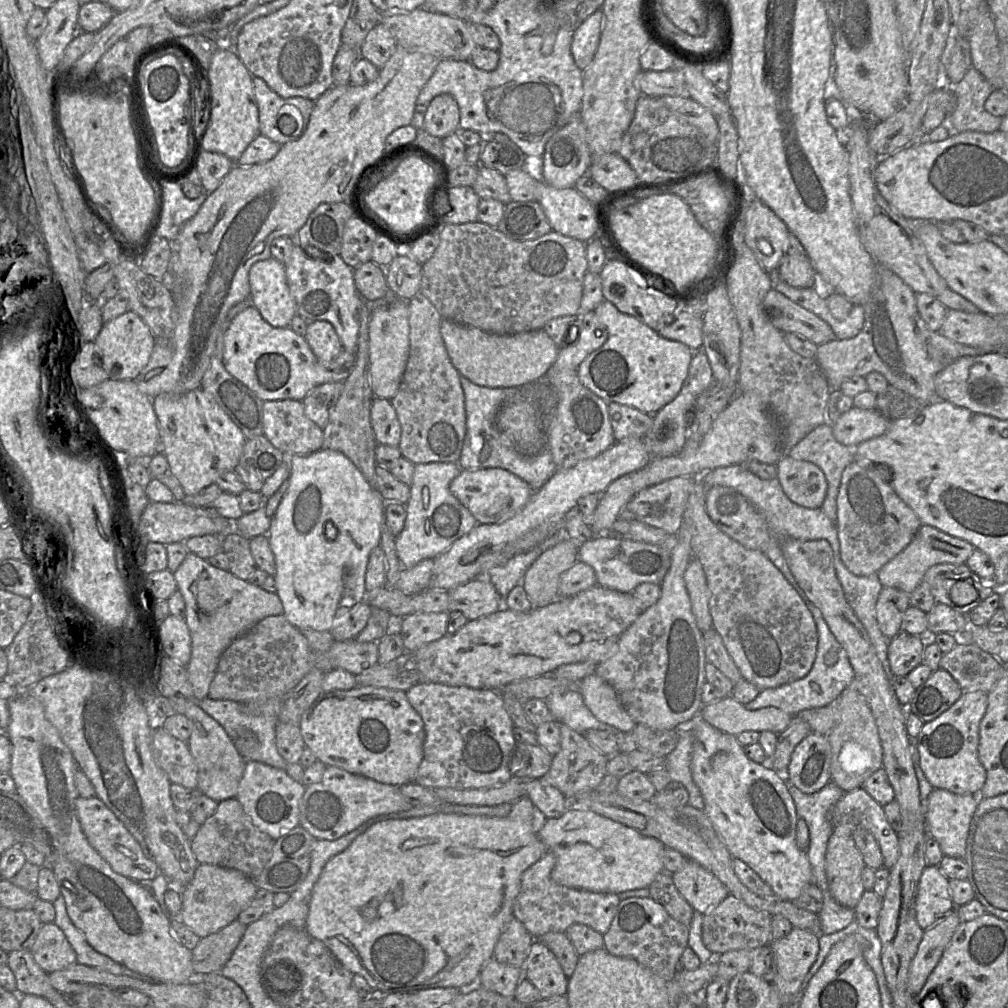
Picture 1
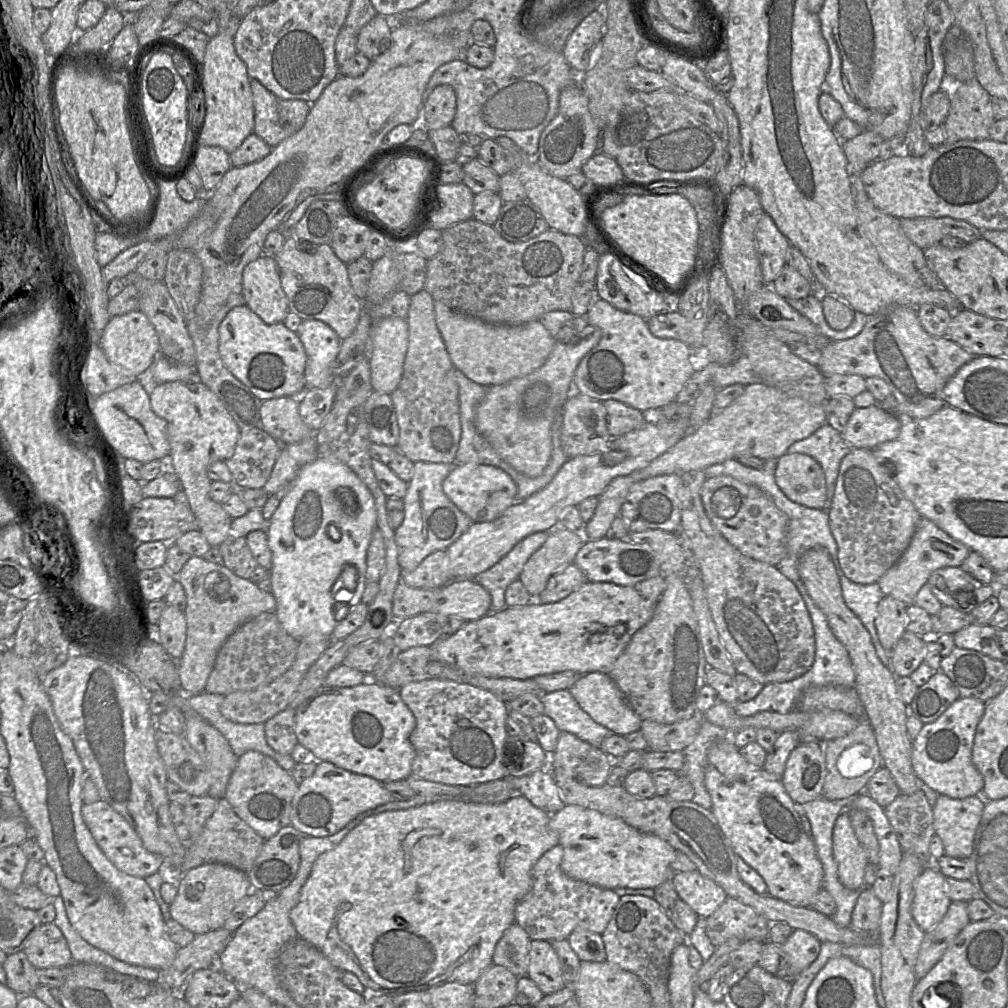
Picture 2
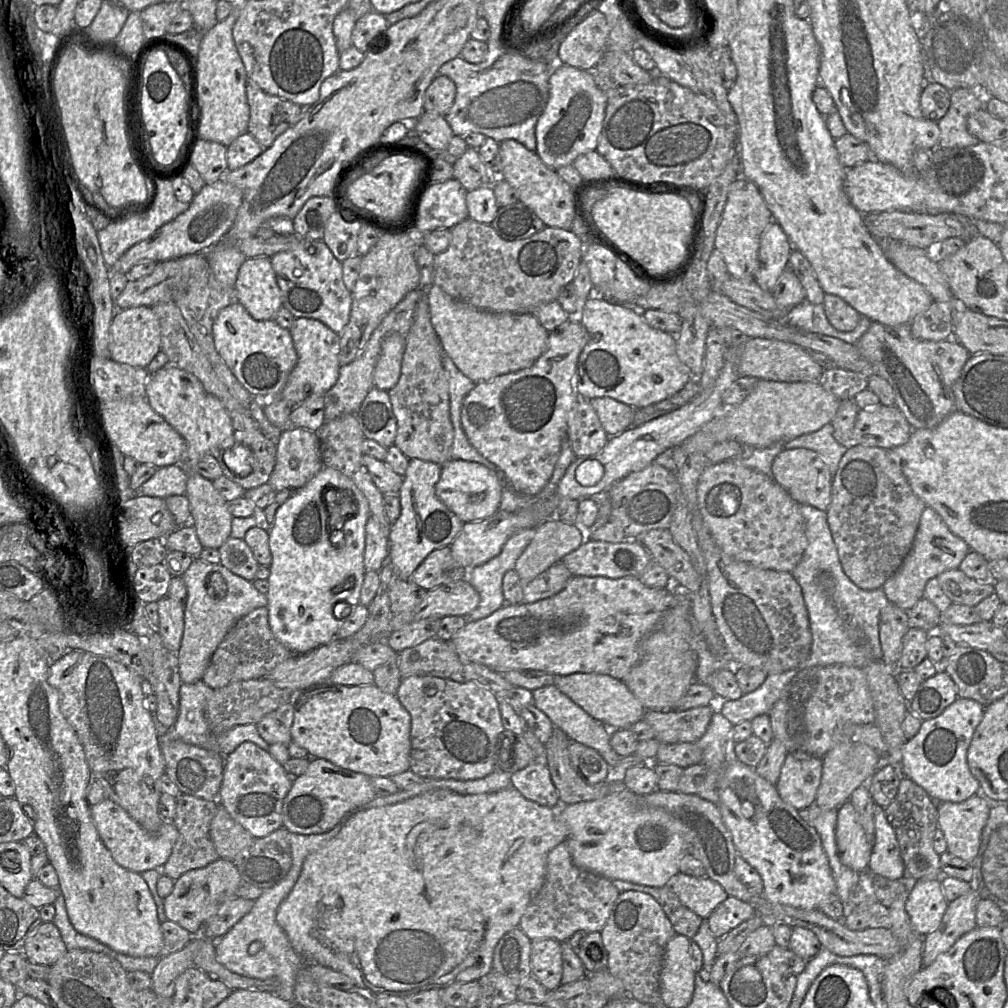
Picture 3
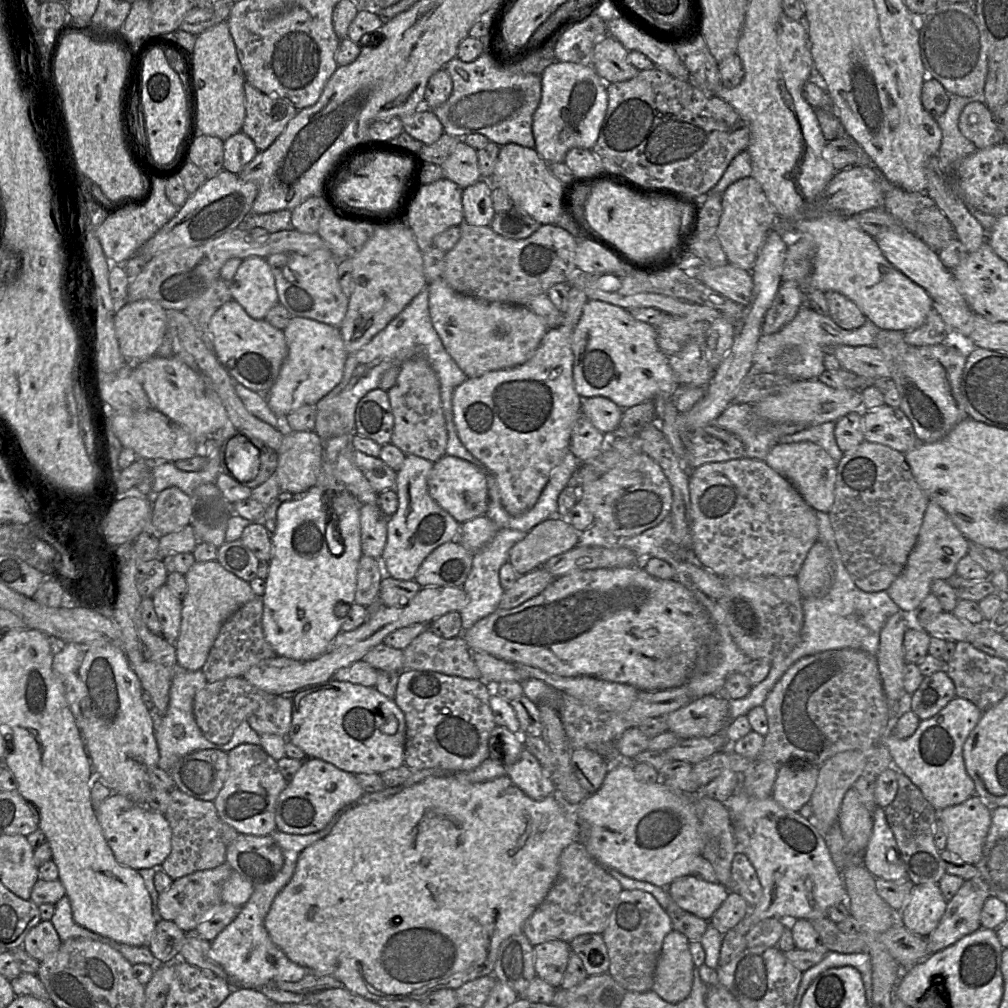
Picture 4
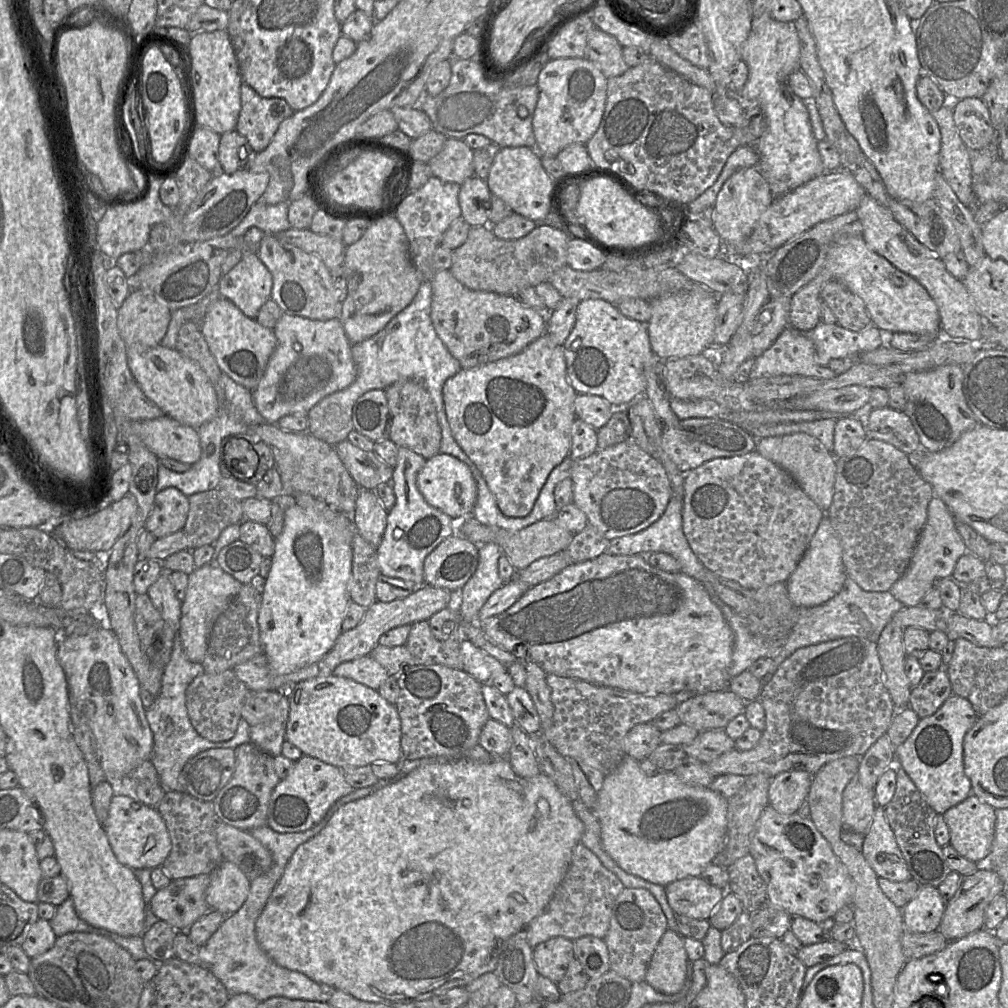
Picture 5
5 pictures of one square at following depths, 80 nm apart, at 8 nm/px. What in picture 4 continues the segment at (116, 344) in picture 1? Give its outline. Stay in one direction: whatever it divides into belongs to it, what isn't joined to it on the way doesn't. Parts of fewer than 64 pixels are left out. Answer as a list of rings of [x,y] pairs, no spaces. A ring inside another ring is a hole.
[[[152,300],[124,301],[114,315],[114,329],[122,356],[127,363],[140,363],[156,356],[167,332],[166,310]]]

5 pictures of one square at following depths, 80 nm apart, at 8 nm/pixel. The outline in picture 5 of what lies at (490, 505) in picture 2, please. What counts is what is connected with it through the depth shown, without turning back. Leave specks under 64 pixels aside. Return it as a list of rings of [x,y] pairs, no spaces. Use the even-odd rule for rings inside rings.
[[[438,453],[427,459],[417,475],[417,487],[429,505],[454,521],[471,517],[477,499],[477,483],[469,466],[458,458]]]

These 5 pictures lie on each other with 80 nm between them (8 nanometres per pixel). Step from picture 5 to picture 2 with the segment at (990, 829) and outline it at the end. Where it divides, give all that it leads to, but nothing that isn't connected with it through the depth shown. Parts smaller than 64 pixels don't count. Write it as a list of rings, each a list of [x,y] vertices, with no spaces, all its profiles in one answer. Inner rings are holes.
[[[938,795],[933,805],[934,829],[944,847],[946,855],[967,860],[973,851],[973,841],[977,827],[981,821],[985,801],[979,796],[955,799],[946,795]]]

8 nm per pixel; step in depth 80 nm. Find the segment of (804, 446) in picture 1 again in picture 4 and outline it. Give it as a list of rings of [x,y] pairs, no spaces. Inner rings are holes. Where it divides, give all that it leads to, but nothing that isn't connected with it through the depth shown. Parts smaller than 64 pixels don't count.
[[[826,422],[808,427],[794,434],[782,436],[778,442],[783,444],[798,442],[815,443],[822,447],[829,456],[838,463],[844,453],[836,443],[834,429],[835,422]]]

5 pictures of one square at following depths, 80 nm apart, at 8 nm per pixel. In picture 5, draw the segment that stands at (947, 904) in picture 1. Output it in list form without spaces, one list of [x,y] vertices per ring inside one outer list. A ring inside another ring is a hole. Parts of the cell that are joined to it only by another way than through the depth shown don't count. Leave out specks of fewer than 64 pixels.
[[[920,886],[916,895],[902,909],[905,931],[916,934],[937,931],[945,905],[937,887]]]

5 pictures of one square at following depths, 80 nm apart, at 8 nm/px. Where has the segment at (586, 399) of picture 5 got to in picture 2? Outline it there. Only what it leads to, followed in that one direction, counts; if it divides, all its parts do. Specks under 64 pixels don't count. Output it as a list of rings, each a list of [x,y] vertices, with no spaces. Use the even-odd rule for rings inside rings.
[[[609,399],[603,402],[606,410],[607,429],[611,437],[622,436],[633,430],[640,429],[648,416],[621,401]]]

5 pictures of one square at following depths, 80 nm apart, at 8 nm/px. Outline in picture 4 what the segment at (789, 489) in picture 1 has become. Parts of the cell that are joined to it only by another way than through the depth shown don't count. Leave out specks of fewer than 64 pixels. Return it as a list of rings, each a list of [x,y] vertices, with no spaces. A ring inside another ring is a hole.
[[[812,442],[778,443],[765,462],[785,477],[815,511],[829,513],[834,502],[838,463],[822,447]]]

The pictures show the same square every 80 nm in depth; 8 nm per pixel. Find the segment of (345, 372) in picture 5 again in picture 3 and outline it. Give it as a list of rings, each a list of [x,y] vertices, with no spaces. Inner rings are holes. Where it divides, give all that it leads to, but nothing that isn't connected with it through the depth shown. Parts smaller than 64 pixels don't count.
[[[295,318],[289,331],[297,353],[297,363],[279,397],[297,406],[312,394],[325,394],[336,383],[341,367],[338,360],[340,336],[314,318]]]

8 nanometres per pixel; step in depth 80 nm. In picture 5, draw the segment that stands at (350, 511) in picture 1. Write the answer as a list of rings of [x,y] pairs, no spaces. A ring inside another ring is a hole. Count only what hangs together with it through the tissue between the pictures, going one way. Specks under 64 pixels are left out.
[[[298,504],[284,514],[284,529],[275,539],[272,567],[266,578],[258,613],[263,653],[272,672],[287,675],[320,661],[342,634],[342,623],[350,603],[349,582],[352,574],[352,541],[358,532],[352,519],[329,507],[324,511],[305,510]]]

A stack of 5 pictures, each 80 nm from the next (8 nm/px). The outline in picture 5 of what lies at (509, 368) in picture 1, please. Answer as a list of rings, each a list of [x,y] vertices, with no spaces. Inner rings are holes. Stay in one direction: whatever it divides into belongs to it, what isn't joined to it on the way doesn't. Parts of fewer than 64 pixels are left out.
[[[449,270],[435,272],[430,282],[433,326],[462,369],[517,354],[546,331],[547,314],[524,305],[514,295],[471,290],[462,285]]]

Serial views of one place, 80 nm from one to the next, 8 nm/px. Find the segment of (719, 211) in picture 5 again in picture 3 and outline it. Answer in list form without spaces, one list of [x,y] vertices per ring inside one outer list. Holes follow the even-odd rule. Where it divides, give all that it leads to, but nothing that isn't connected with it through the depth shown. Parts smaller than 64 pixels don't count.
[[[744,177],[731,184],[714,242],[714,248],[721,253],[731,277],[754,279],[759,268],[761,236],[772,221],[773,215],[756,184]]]

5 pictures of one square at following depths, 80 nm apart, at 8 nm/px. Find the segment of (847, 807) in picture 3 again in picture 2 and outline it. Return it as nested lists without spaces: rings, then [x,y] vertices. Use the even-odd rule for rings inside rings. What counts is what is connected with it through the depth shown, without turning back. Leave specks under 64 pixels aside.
[[[844,810],[837,817],[832,834],[832,852],[841,884],[850,890],[865,886],[864,873],[868,857],[858,841],[849,812]]]

